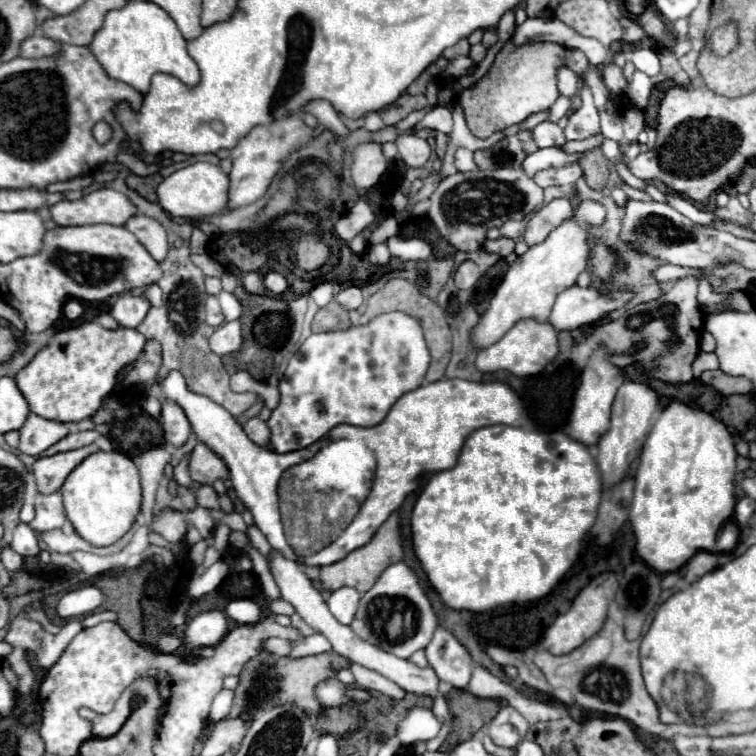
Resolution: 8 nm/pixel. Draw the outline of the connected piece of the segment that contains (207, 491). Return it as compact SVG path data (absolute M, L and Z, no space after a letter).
M209 485L199 487L199 491L195 493L195 497L197 497L197 505L201 505L201 507L207 507L207 509L221 509L215 489L209 487Z

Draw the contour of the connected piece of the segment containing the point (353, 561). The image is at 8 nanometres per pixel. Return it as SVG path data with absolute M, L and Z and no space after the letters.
M395 511L379 527L375 537L367 545L355 549L345 559L341 559L341 561L337 561L333 565L321 567L321 585L327 591L335 591L339 587L349 585L349 587L355 587L361 593L365 593L365 591L369 591L373 587L373 583L379 579L379 575L381 575L381 571L385 571L385 567L389 567L389 565L393 565L393 563L397 563L401 559L403 559L403 547L401 547L401 533L399 533L399 513Z

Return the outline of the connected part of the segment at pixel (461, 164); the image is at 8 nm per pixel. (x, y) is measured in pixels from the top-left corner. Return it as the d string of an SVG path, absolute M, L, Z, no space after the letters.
M459 147L455 151L455 167L459 171L471 171L475 169L475 163L473 163L473 151L465 149L465 147Z

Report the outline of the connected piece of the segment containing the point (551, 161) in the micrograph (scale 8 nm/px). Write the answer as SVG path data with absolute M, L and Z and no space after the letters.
M549 147L549 149L539 149L535 153L531 153L525 161L523 161L523 171L533 177L537 171L541 169L549 169L549 167L563 167L567 163L575 163L579 159L579 153L569 155L565 153L561 147Z

